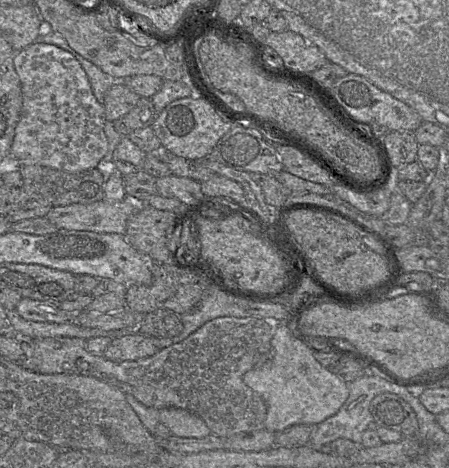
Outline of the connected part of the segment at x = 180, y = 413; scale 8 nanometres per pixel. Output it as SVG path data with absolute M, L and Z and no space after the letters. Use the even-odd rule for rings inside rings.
M166 407L159 410L159 416L160 422L169 428L172 436L203 438L211 434L205 421L189 410Z

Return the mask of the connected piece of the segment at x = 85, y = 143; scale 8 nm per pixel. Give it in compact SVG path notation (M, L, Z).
M34 42L16 52L14 67L22 86L23 104L9 161L47 166L69 173L96 168L108 151L105 107L94 96L88 76L78 60L53 44Z

